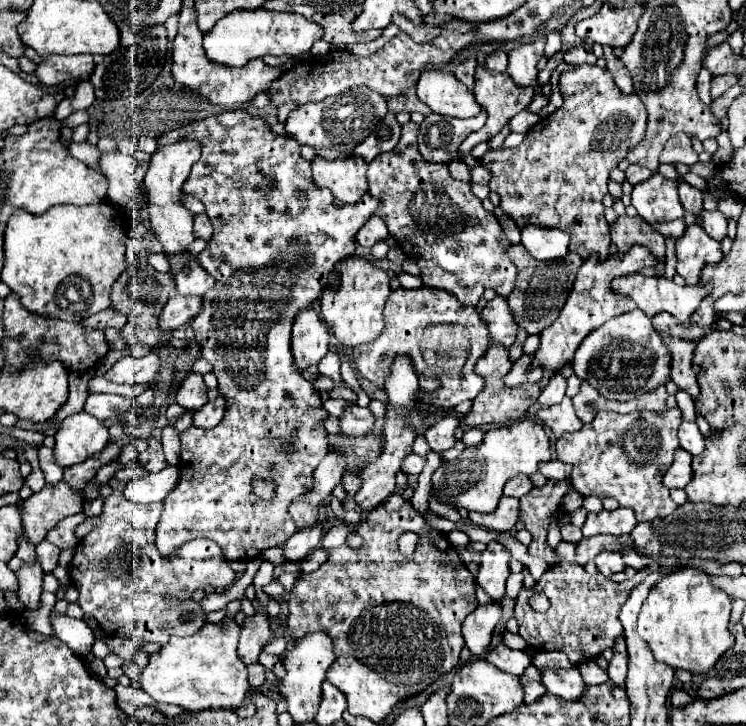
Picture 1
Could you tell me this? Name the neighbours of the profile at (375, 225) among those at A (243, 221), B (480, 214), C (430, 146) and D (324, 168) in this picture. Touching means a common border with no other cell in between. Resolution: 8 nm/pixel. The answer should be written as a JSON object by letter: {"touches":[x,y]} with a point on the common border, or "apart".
{"A":{"touches":[360,227]},"B":{"touches":[383,221]},"C":"apart","D":"apart"}

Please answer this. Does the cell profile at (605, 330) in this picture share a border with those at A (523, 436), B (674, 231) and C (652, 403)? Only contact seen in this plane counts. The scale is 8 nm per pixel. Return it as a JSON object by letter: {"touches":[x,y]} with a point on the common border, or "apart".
{"A":"apart","B":"apart","C":{"touches":[650,391]}}

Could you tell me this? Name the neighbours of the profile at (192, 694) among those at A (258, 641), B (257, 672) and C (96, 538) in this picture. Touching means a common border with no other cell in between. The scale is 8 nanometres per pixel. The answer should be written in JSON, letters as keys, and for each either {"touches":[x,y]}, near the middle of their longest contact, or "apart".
{"A":{"touches":[238,649]},"B":{"touches":[248,678]},"C":{"touches":[184,636]}}

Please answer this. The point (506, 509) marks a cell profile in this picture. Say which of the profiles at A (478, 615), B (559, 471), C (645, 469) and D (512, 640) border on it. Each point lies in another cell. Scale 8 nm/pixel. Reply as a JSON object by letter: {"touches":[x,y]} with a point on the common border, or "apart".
{"A":"apart","B":"apart","C":"apart","D":"apart"}

